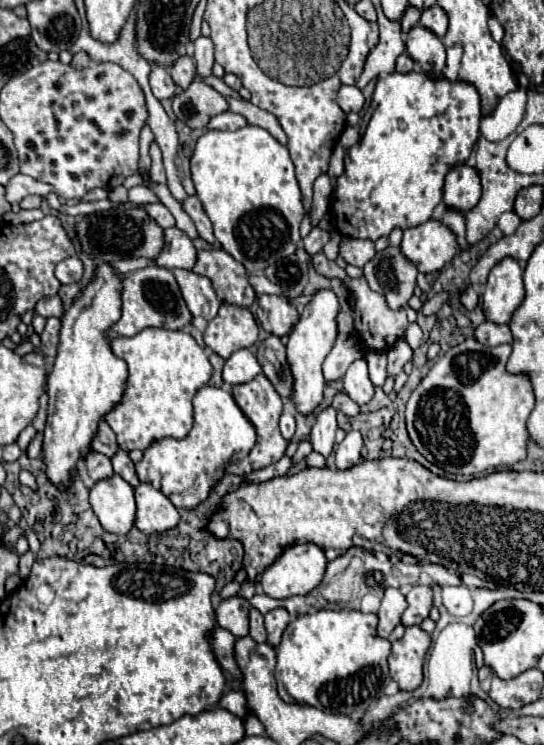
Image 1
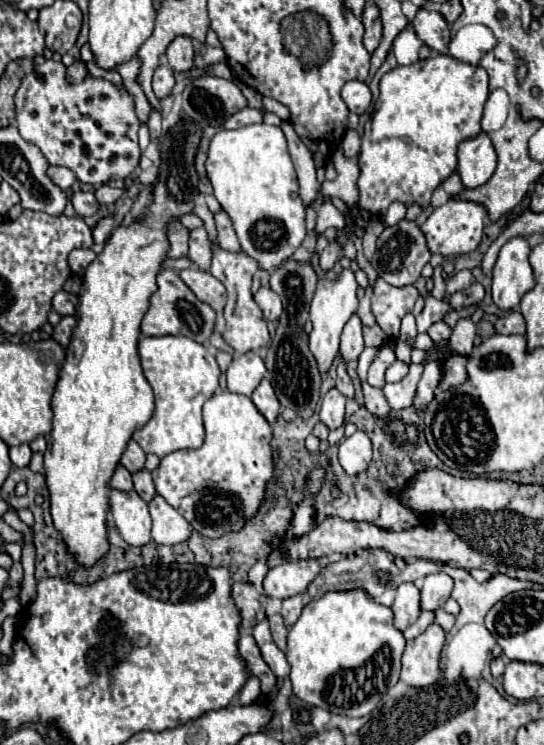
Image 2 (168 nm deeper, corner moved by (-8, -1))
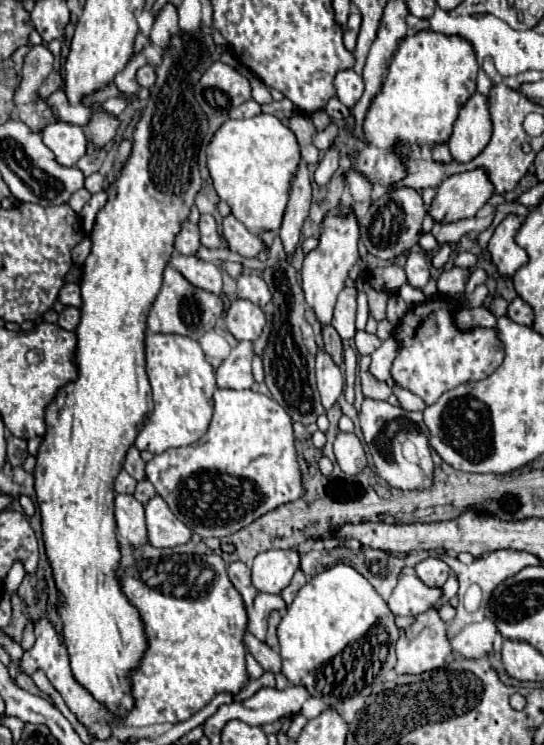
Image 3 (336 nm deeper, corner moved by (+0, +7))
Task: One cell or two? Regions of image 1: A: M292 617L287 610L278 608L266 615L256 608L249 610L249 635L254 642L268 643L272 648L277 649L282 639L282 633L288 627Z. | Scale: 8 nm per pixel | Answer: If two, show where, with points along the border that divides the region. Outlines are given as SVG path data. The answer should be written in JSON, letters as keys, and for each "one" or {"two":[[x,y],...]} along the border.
{"A":{"two":[[264,615],[265,629],[265,642]]}}

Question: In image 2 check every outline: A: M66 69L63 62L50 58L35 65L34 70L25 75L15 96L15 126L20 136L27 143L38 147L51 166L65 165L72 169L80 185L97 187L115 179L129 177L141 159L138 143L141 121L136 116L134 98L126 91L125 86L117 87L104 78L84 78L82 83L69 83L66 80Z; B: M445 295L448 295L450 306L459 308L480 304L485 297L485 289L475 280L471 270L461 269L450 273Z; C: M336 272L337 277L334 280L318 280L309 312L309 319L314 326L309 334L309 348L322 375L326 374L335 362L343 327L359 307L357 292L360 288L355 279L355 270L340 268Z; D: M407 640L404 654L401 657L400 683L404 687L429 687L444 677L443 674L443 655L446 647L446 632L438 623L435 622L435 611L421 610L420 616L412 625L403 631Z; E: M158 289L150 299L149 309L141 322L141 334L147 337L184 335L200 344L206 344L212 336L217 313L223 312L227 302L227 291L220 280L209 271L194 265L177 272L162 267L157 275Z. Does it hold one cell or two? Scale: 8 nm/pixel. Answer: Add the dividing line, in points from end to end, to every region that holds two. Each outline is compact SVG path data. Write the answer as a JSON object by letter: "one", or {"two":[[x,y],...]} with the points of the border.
{"A":"one","B":{"two":[[475,280],[462,290],[457,290],[448,296]]},"C":"one","D":{"two":[[435,622],[432,622],[421,633],[407,640]]},"E":{"two":[[179,272],[181,280],[193,294],[209,304],[217,312]]}}

